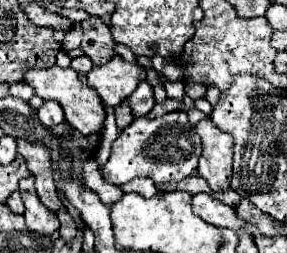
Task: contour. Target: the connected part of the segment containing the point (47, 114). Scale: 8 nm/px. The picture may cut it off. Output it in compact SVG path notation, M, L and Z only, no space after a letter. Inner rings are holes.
M44 102L40 108L38 108L38 120L44 124L44 126L54 126L54 124L60 124L64 122L64 110L60 108L58 102Z

